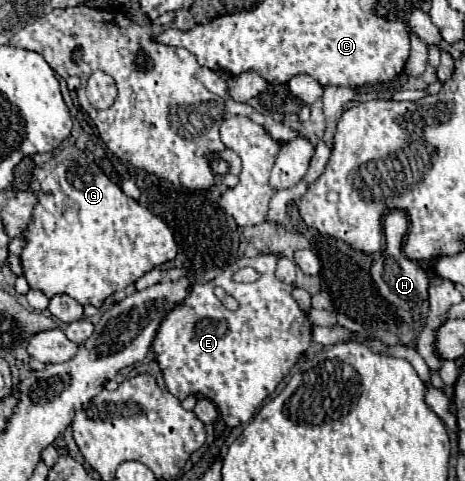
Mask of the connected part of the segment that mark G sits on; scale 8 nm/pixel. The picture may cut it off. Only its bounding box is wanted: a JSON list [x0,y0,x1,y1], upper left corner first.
[20,146,178,308]

